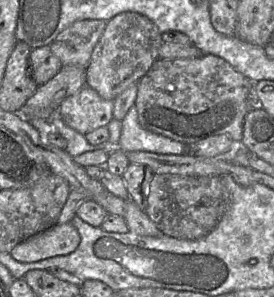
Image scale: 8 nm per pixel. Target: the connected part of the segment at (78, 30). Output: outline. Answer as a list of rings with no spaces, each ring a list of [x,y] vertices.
[[[79,20],[60,32],[49,44],[63,66],[87,68],[92,51],[102,36],[107,21]]]

